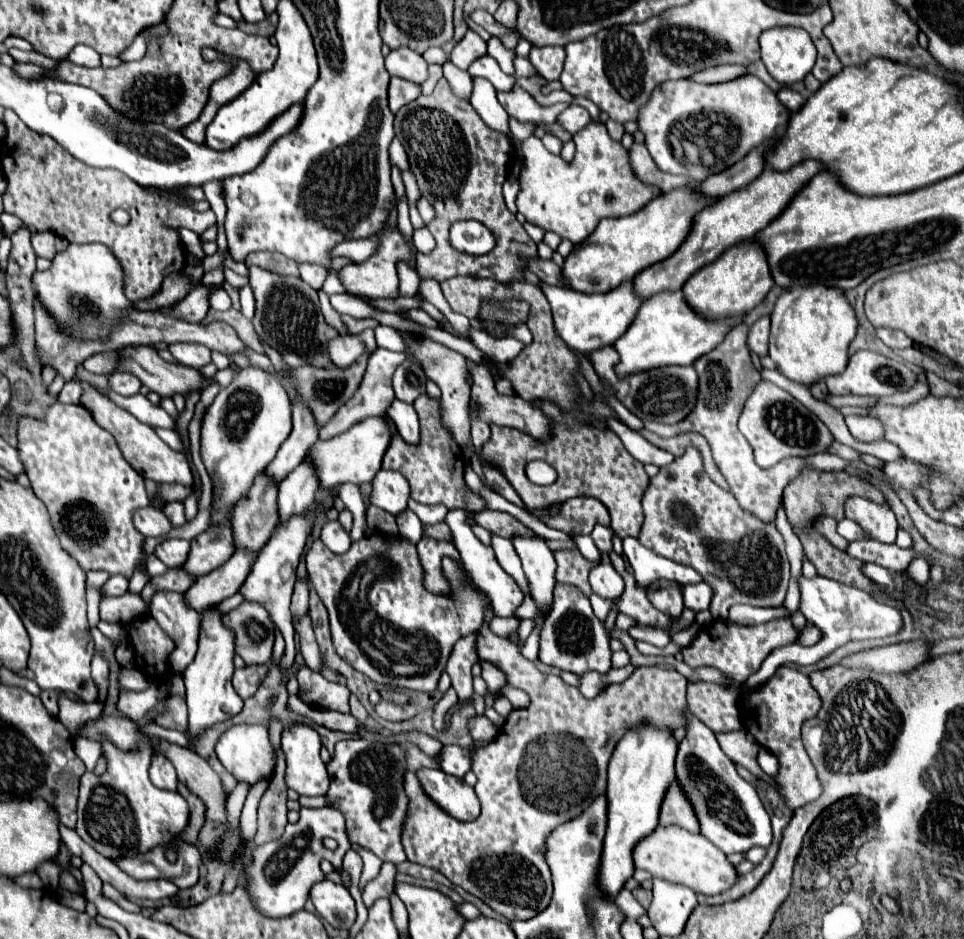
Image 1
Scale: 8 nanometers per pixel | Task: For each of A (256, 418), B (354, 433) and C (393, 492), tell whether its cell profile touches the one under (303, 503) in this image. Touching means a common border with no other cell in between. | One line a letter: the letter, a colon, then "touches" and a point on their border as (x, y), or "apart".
A: apart
B: touches (315, 472)
C: apart

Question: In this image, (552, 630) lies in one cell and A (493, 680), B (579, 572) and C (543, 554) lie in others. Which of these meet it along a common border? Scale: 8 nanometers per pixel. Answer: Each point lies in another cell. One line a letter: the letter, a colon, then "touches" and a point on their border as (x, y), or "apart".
A: apart
B: touches (574, 587)
C: touches (552, 595)

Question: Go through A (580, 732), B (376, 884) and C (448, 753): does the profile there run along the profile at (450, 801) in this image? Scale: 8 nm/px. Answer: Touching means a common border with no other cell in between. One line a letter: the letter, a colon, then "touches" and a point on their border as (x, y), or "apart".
A: touches (443, 809)
B: apart
C: touches (450, 774)

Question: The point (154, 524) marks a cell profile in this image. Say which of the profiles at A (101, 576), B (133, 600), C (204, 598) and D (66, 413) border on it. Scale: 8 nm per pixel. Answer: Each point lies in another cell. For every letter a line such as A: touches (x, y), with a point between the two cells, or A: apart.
A: apart
B: apart
C: apart
D: touches (132, 520)

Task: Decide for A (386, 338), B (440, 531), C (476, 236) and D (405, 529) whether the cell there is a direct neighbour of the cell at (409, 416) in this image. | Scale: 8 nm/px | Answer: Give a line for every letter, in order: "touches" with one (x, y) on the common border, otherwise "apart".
A: apart
B: apart
C: apart
D: apart

